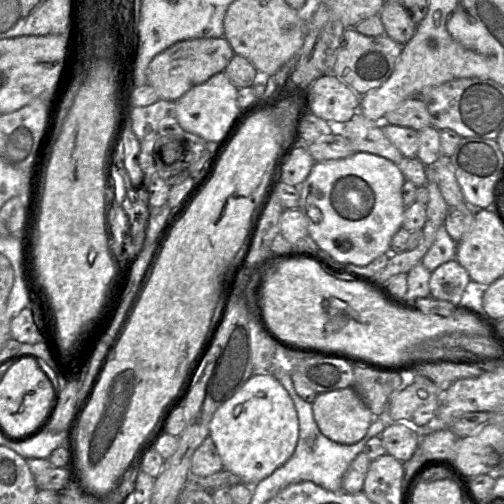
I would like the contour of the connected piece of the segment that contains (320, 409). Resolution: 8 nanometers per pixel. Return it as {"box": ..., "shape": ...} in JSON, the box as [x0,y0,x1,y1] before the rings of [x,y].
{"box":[312,387,375,444],"shape":[[[352,387],[318,394],[312,406],[321,433],[339,444],[359,442],[375,419]]]}

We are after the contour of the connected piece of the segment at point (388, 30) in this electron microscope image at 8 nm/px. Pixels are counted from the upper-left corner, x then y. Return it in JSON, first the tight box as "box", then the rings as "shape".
{"box":[379,1,417,45],"shape":[[[385,1],[379,16],[385,33],[401,45],[406,44],[416,32],[417,24],[401,2]]]}

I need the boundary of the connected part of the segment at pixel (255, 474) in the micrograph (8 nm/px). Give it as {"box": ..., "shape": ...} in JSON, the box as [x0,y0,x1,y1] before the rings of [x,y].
{"box":[209,372,299,486],"shape":[[[270,372],[254,373],[217,409],[209,436],[224,469],[238,475],[244,484],[254,486],[293,455],[299,439],[298,414],[289,393]]]}

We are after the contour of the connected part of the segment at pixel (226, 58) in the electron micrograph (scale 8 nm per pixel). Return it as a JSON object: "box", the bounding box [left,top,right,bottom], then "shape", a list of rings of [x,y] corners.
{"box":[147,37,234,101],"shape":[[[224,37],[177,42],[152,59],[147,69],[147,84],[154,88],[159,99],[177,101],[194,86],[223,72],[233,55],[234,52]]]}

